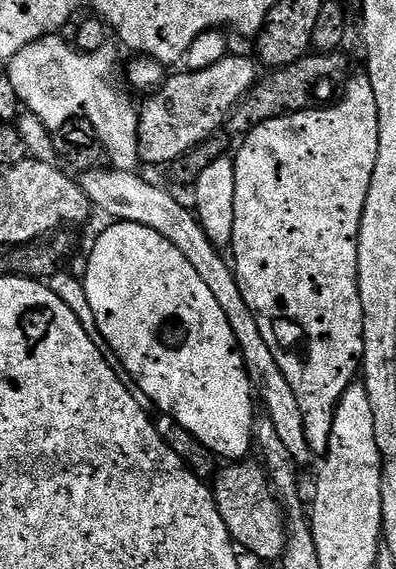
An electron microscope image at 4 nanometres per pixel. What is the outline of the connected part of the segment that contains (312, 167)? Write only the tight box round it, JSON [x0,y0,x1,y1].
[231,75,379,458]

